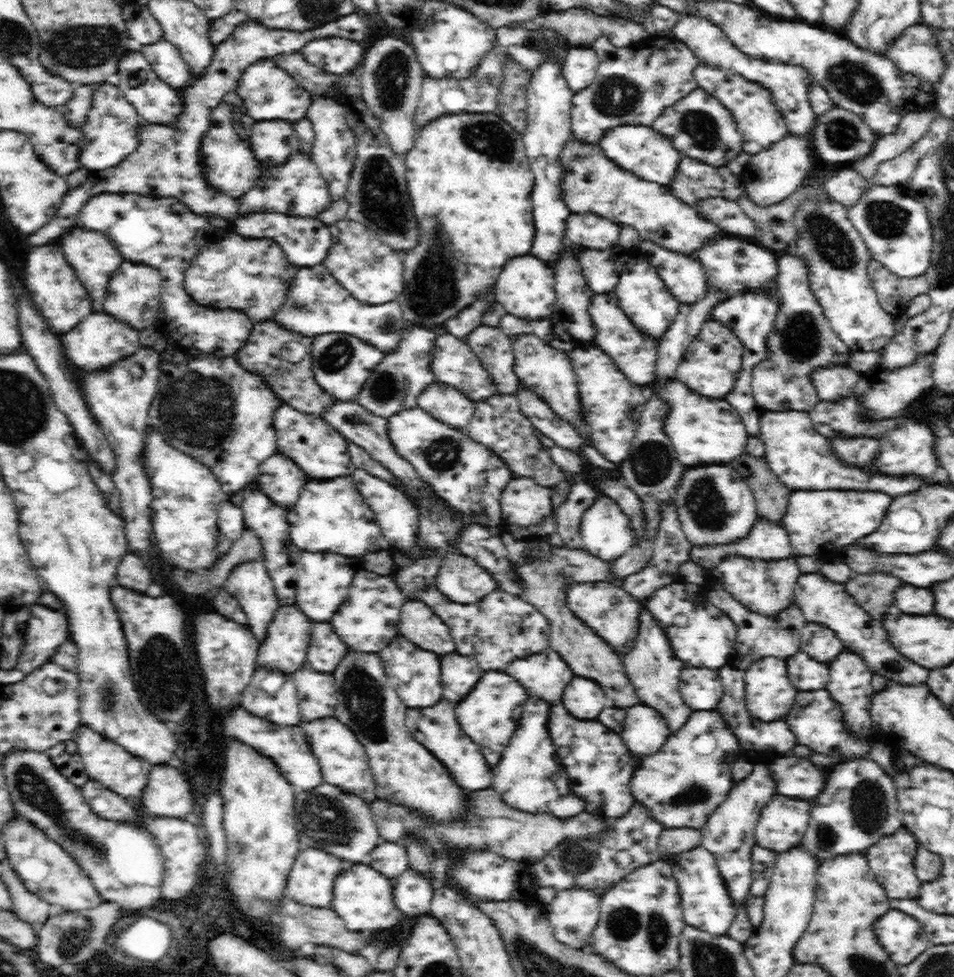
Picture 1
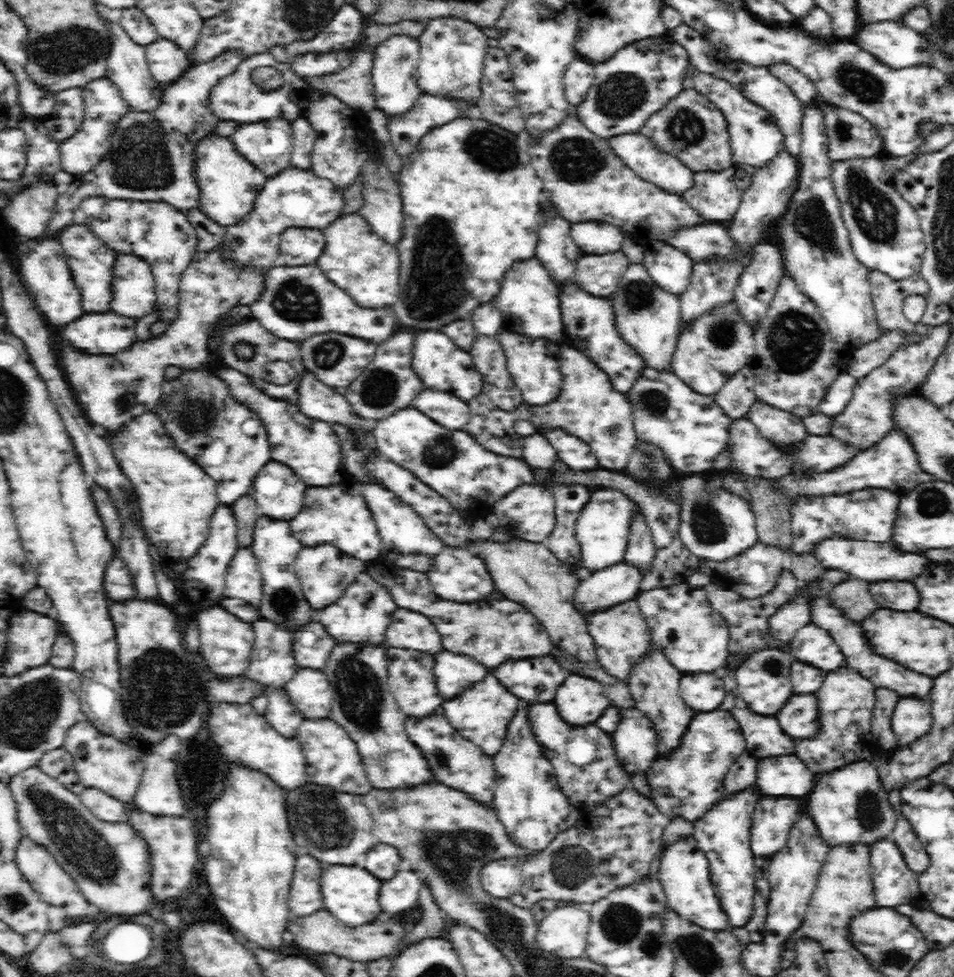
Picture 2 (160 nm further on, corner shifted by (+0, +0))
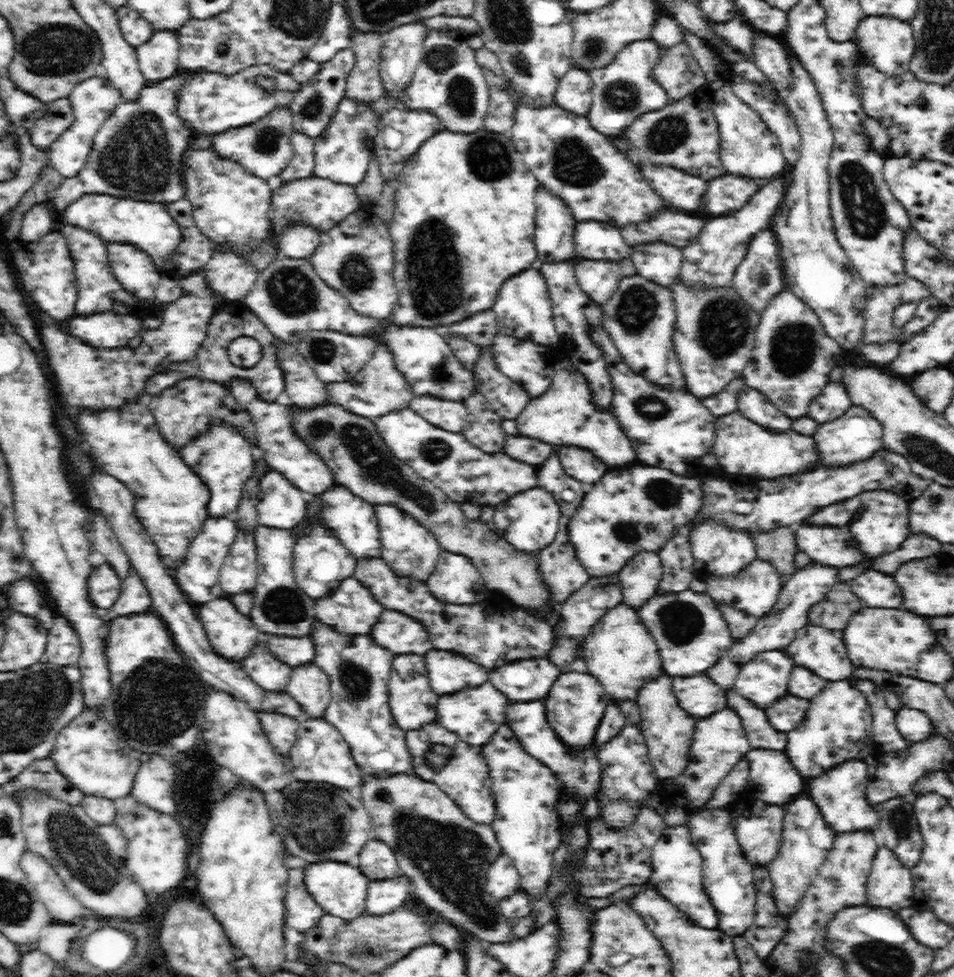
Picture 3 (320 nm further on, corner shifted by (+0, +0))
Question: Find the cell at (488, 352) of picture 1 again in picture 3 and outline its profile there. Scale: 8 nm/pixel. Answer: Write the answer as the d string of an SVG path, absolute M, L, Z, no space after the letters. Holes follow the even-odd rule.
M482 347L482 356L474 367L476 391L481 393L492 409L506 420L515 418L532 401L530 394L519 383L502 374L494 362L492 348Z

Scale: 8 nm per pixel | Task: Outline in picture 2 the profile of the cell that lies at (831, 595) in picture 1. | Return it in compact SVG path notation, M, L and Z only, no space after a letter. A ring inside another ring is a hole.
M822 578L808 581L805 584L805 593L803 596L809 600L810 620L816 626L824 628L840 646L842 654L845 656L846 666L860 671L864 677L870 679L875 687L886 687L896 691L899 696L914 695L918 697L928 698L930 688L932 688L933 678L920 674L912 669L900 666L898 662L878 654L874 650L874 646L870 643L870 639L866 637L864 625L861 621L856 621L846 617L846 611L838 606L832 597L830 597L830 589L832 585Z

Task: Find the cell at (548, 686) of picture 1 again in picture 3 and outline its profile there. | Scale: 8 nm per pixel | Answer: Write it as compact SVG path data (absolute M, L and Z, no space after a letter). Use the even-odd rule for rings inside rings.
M519 660L490 672L490 682L502 694L516 702L530 702L546 698L552 684L560 676L560 669L544 660Z

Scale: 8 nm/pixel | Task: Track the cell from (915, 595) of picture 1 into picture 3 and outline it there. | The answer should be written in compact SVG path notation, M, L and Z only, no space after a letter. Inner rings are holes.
M866 570L848 584L854 588L854 594L872 608L900 608L902 604L902 592L892 576Z

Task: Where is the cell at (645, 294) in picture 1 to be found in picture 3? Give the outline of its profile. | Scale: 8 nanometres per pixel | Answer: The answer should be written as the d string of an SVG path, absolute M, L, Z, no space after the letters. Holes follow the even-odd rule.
M634 275L631 278L622 278L620 280L620 284L618 286L617 292L614 292L614 295L612 297L610 297L610 300L607 300L607 303L602 306L602 312L603 312L603 320L602 320L602 328L604 328L604 331L606 331L606 333L608 333L610 335L610 338L613 340L613 343L615 344L615 347L619 350L620 356L622 357L622 359L624 359L624 362L629 365L629 367L631 369L633 369L633 371L635 373L638 373L638 375L640 376L645 376L646 379L648 379L649 381L652 381L654 384L657 385L661 385L662 388L669 388L669 389L686 389L686 392L688 391L688 388L686 388L686 383L685 383L685 379L683 378L683 372L682 372L682 367L680 366L678 357L676 356L676 353L674 352L674 343L673 343L673 334L675 332L675 325L676 325L676 316L677 316L677 307L676 307L676 301L673 299L673 294L671 293L670 290L668 290L668 288L666 287L662 287L661 285L655 284L654 282L648 281L646 278L643 278L643 276L640 275Z

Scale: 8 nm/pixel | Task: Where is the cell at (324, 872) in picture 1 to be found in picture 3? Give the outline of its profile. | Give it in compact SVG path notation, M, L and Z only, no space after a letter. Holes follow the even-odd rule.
M304 866L289 870L286 880L285 926L305 934L319 923L326 912L306 888Z

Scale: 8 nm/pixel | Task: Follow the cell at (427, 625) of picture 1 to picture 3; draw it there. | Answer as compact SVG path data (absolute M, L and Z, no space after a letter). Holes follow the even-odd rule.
M392 610L382 612L382 620L378 620L370 636L378 646L388 648L396 654L426 654L432 648L428 631L424 630L422 624L418 624L414 618L404 616L402 612Z

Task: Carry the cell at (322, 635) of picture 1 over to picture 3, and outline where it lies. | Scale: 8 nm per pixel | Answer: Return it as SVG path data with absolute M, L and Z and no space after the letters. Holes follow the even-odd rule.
M267 635L264 644L268 645L268 651L278 660L291 667L312 663L316 655L316 645L313 643L313 637L309 635L303 637Z

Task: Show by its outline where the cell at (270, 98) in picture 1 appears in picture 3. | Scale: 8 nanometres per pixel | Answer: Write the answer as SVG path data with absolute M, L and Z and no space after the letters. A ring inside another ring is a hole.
M255 64L241 70L238 74L226 76L220 73L206 71L191 72L192 78L184 84L181 91L180 102L177 103L177 112L181 120L188 125L190 131L198 134L218 134L231 128L238 128L252 124L256 120L269 114L273 108L288 107L301 83L292 78L291 73L283 73L275 69L272 64Z

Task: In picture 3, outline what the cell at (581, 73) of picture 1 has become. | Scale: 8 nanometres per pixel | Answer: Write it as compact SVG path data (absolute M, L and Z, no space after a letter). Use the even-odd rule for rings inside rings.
M574 66L559 78L557 91L554 92L556 105L583 117L590 110L592 97L593 80L589 71Z

